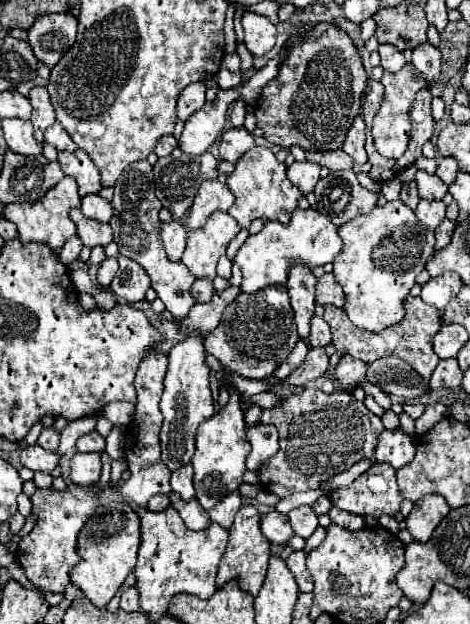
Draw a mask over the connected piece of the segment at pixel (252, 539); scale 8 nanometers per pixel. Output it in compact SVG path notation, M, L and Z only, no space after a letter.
M241 506L241 510L237 512L235 516L235 522L229 530L229 542L227 542L227 548L225 548L225 554L221 558L221 564L219 564L219 572L217 572L217 588L225 586L227 582L231 580L237 580L237 584L241 586L243 592L249 592L253 598L257 596L257 592L261 590L261 584L265 580L265 574L267 574L267 560L271 556L271 544L269 540L261 534L261 528L259 528L259 514L253 506Z

